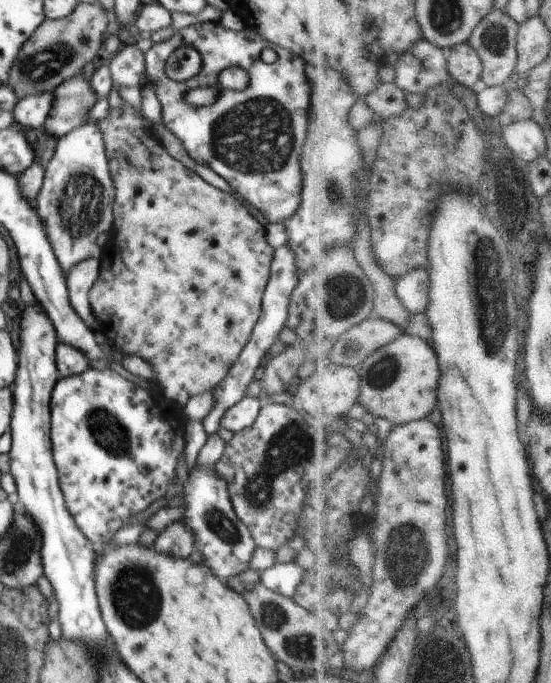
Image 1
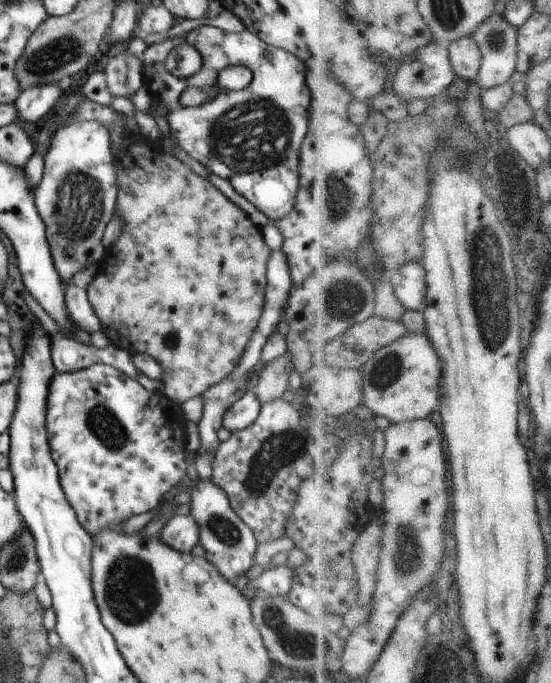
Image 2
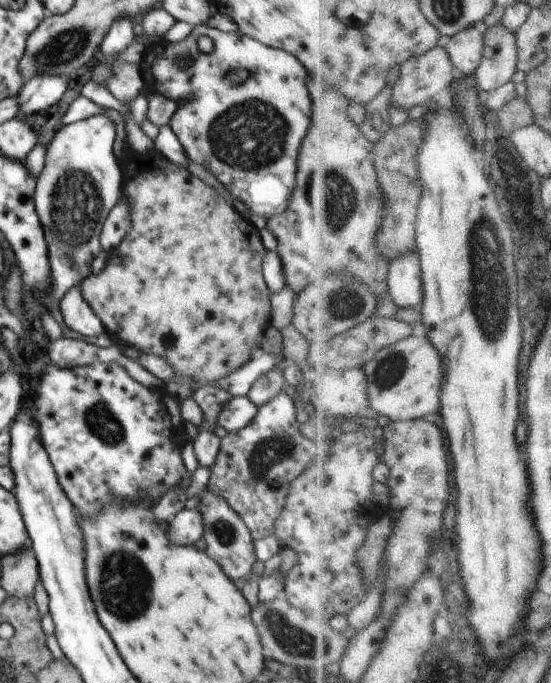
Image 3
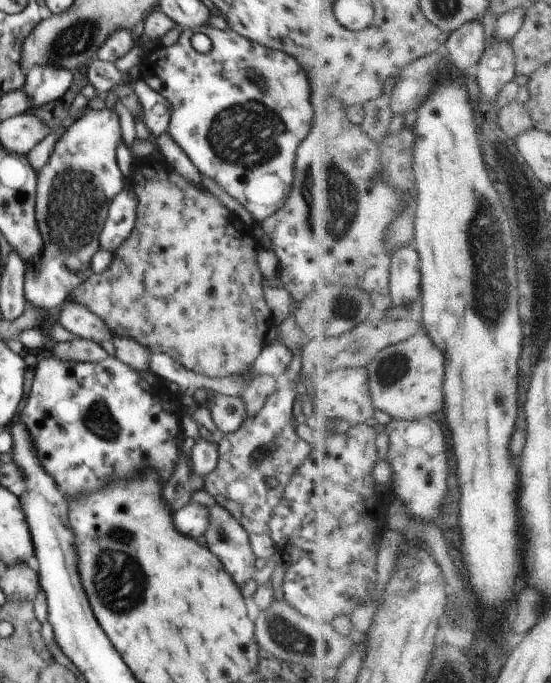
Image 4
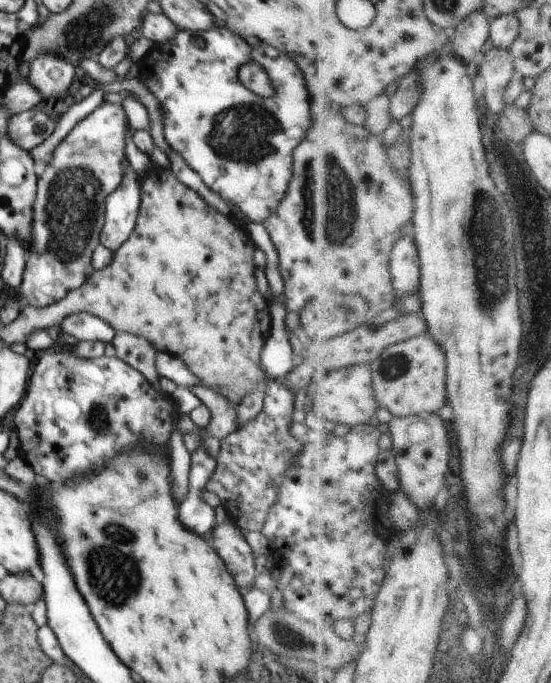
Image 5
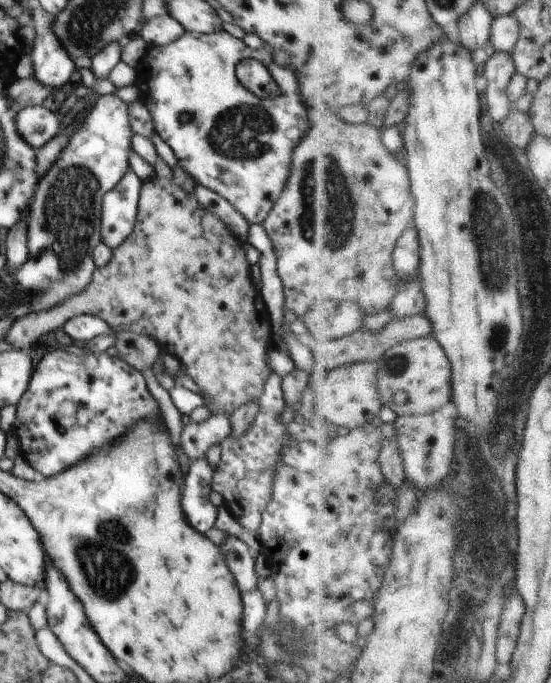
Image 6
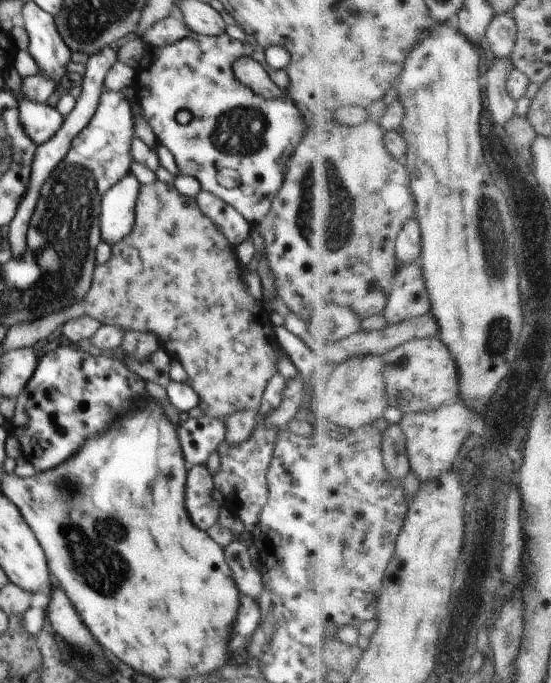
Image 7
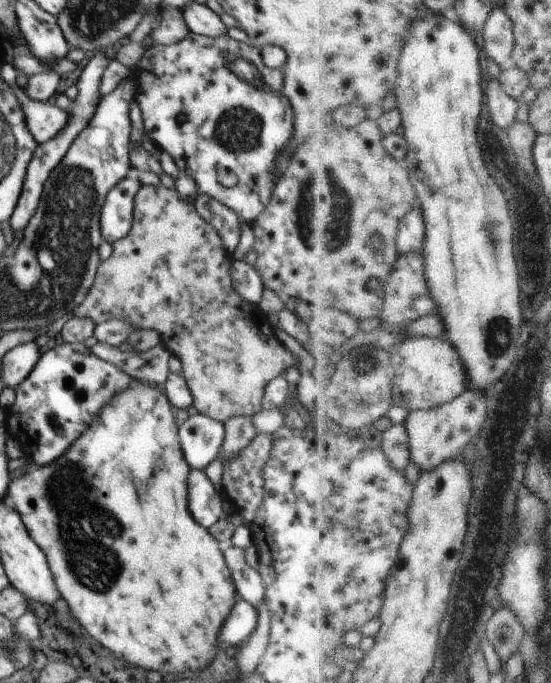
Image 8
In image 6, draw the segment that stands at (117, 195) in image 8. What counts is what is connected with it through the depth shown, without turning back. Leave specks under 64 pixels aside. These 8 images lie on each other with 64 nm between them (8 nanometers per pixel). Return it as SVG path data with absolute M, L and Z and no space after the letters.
M129 169L102 199L101 242L118 248L134 230L142 181Z

